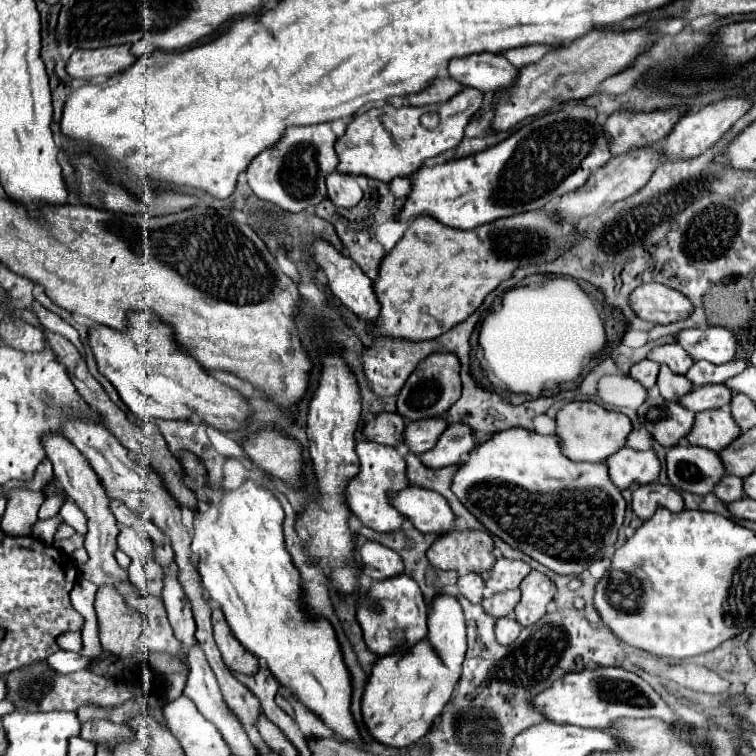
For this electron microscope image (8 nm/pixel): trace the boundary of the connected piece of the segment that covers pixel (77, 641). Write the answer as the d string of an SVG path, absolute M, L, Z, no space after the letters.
M60 634L56 640L60 648L70 650L70 652L80 652L82 650L82 636L80 634Z

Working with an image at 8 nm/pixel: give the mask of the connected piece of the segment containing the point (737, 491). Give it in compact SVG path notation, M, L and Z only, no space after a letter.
M728 474L728 476L724 476L722 482L716 486L714 494L716 494L722 502L726 502L726 504L736 502L736 500L742 500L742 498L746 498L746 494L744 494L744 480Z

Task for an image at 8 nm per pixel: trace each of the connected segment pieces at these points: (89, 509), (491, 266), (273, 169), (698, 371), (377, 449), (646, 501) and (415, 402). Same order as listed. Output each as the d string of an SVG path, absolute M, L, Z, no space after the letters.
M50 434L44 438L44 448L46 454L50 458L50 462L54 464L54 478L60 484L60 488L78 504L78 508L86 514L88 518L88 534L86 534L86 542L84 548L90 554L90 560L86 564L80 566L80 572L86 580L94 582L96 586L102 584L114 584L116 580L126 580L128 574L126 570L122 570L114 558L116 552L116 534L118 534L118 524L116 518L110 514L108 508L108 496L98 480L98 476L94 474L92 468L88 468L88 462L84 460L84 456L80 456L80 450L76 450L76 446L72 446L64 436L60 434Z
M550 210L498 218L476 230L452 230L450 226L440 226L436 218L420 216L380 264L380 278L374 288L382 312L374 322L374 334L408 340L438 338L464 322L520 266L556 260L580 234L576 226L556 222Z
M330 124L288 128L276 146L264 150L250 162L246 168L248 186L260 200L278 204L288 212L302 212L316 206L326 196L326 176L338 166L334 142L336 134L332 132Z
M732 360L728 364L716 366L710 362L694 362L694 366L688 370L686 378L694 384L694 386L706 386L706 384L724 384L726 380L734 378L736 374L744 372L748 368L748 362L744 360Z
M362 440L356 444L356 454L360 458L360 474L348 482L346 490L346 502L354 516L360 518L360 522L376 532L394 532L400 530L404 518L400 512L396 512L388 504L388 492L398 492L408 486L406 478L406 462L400 456L400 452L394 446L382 446L372 440Z
M660 482L656 484L644 484L638 486L632 494L632 510L638 518L648 520L658 508L668 508L672 512L684 510L684 498L678 490L672 486L664 486Z
M430 354L418 370L414 370L398 394L398 414L406 420L420 420L430 416L444 416L448 408L460 398L460 360L454 354Z

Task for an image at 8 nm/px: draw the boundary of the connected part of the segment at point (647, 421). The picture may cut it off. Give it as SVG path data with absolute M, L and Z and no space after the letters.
M648 396L646 402L638 408L638 418L640 424L654 436L654 440L668 450L680 444L694 426L694 412L660 396Z

